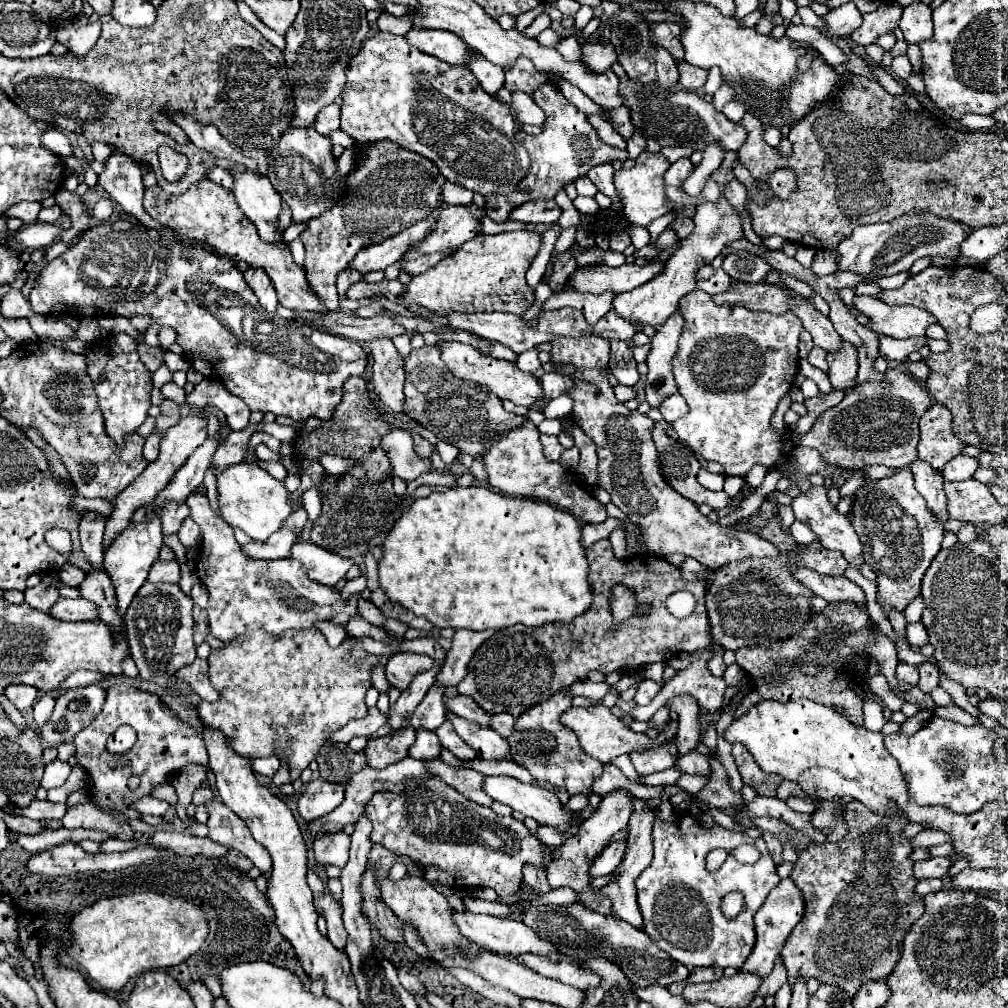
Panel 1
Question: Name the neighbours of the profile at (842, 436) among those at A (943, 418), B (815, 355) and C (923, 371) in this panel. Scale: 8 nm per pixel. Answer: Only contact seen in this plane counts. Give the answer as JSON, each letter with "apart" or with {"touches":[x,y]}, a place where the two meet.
{"A":{"touches":[919,428]},"B":"apart","C":{"touches":[915,377]}}

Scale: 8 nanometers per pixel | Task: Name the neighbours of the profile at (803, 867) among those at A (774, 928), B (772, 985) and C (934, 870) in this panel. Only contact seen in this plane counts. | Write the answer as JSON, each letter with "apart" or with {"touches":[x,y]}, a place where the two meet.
{"A":{"touches":[801,917]},"B":{"touches":[784,967]},"C":{"touches":[913,873]}}

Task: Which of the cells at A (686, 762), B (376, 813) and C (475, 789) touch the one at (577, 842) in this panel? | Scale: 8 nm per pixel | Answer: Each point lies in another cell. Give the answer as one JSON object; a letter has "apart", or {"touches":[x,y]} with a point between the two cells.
{"A":"apart","B":{"touches":[554,859]},"C":"apart"}

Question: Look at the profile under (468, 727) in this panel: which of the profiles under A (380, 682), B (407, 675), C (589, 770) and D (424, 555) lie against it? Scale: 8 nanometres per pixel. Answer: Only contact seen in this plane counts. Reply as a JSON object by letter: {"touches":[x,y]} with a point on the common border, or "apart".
{"A":"apart","B":"apart","C":{"touches":[509,748]},"D":"apart"}

